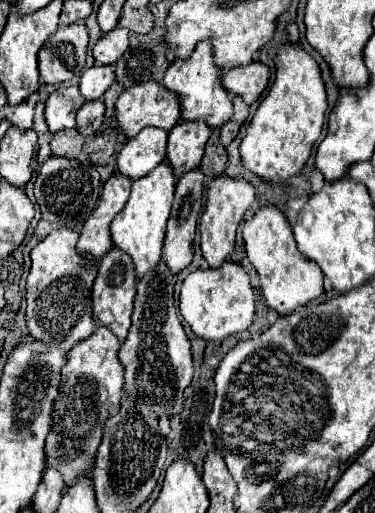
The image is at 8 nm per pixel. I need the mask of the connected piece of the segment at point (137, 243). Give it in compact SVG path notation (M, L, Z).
M164 162L162 166L156 166L146 178L132 182L132 192L124 210L118 212L110 224L112 246L130 254L134 262L136 278L142 278L148 270L152 270L160 262L160 244L164 242L164 224L172 208L174 186L176 186L176 176L172 176L170 164Z

